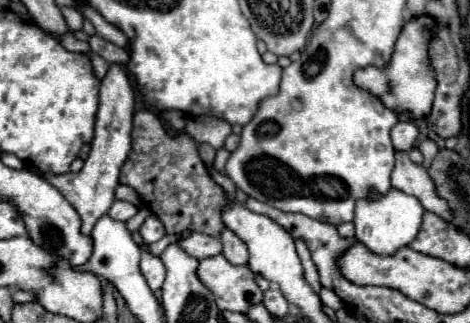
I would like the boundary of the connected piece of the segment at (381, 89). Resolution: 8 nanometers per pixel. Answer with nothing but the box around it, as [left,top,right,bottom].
[355,17,435,117]

